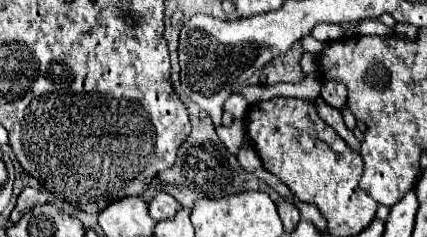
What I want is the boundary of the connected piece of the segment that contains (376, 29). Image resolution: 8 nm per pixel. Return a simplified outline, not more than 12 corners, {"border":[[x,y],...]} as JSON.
{"border":[[380,20],[358,22],[356,36],[394,34]]}

